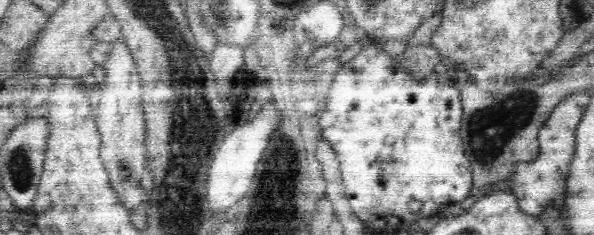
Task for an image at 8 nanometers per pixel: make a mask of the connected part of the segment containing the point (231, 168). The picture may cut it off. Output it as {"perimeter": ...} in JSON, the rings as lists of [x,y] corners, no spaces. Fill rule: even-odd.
{"perimeter":[[[267,104],[262,112],[247,126],[239,126],[233,134],[229,134],[219,152],[215,154],[211,168],[209,168],[209,180],[207,180],[207,202],[211,212],[224,212],[229,215],[229,210],[237,204],[247,192],[249,184],[256,176],[257,165],[260,164],[263,154],[269,146],[269,137],[279,126],[279,112],[273,108],[273,104]]]}

